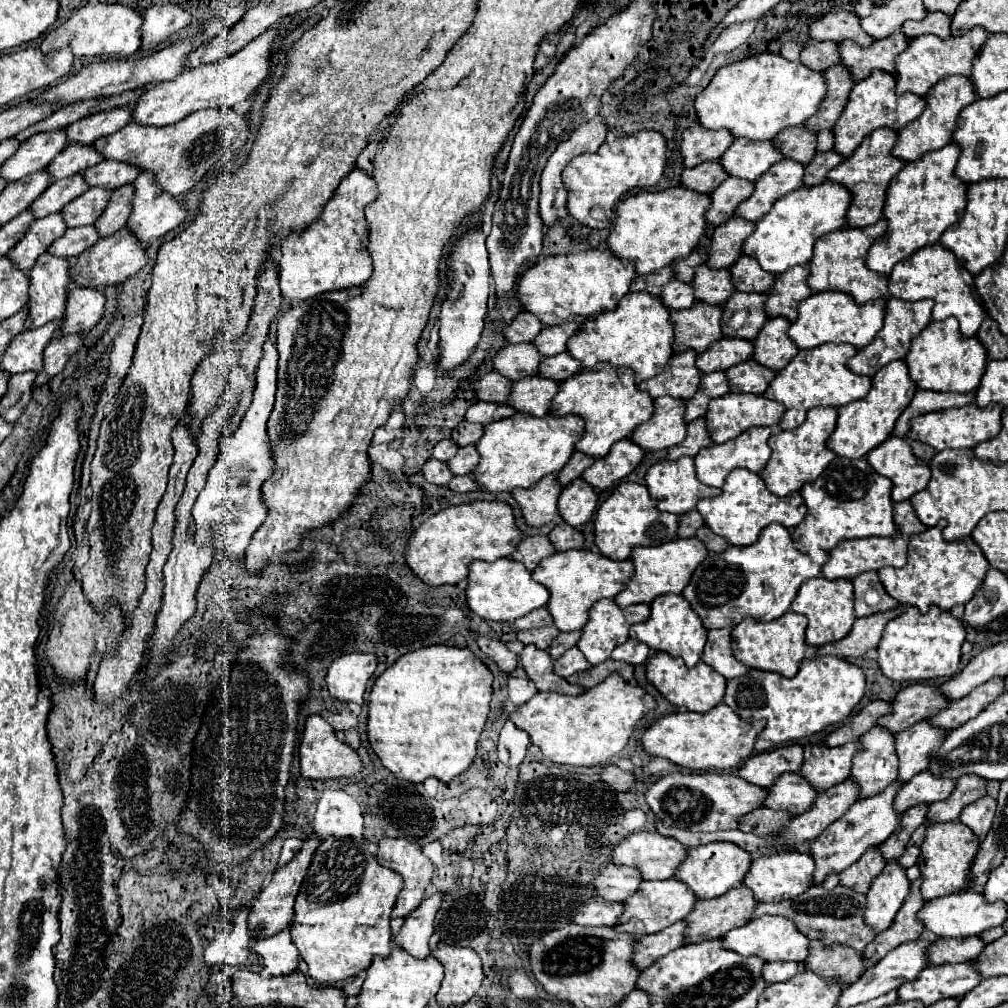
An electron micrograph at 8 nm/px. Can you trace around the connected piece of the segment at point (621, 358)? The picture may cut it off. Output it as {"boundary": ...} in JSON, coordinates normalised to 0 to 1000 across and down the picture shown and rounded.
{"boundary":[[[625,291],[613,301],[609,309],[601,309],[591,316],[577,320],[575,328],[563,336],[562,348],[573,356],[579,366],[587,366],[597,358],[609,364],[627,366],[631,380],[635,380],[653,372],[667,354],[669,324],[663,314],[665,309],[661,309],[653,295],[641,291]]]}

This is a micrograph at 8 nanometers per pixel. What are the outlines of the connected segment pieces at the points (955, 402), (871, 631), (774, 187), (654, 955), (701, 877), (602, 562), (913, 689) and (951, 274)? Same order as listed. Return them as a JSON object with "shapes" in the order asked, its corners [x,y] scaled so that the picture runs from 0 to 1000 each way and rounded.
{"shapes":[[[[911,386],[905,400],[899,404],[899,408],[891,414],[887,430],[895,436],[899,436],[901,430],[901,420],[905,414],[923,410],[923,408],[935,408],[935,406],[942,406],[942,404],[956,404],[962,402],[968,394],[968,388],[960,388],[960,390],[929,390],[929,388],[915,388]]],[[[891,600],[887,606],[879,606],[879,608],[849,614],[841,632],[837,632],[835,636],[827,636],[827,638],[821,638],[821,640],[813,642],[812,650],[829,650],[829,652],[843,654],[843,652],[853,652],[863,644],[869,644],[877,620],[883,614],[891,612],[895,606],[897,606],[897,602]]],[[[776,158],[768,162],[748,182],[746,193],[730,205],[728,213],[740,219],[748,219],[748,221],[754,219],[760,213],[760,209],[764,209],[770,197],[796,186],[796,172],[798,172],[798,166],[784,158]]],[[[673,914],[649,928],[633,930],[631,938],[629,938],[629,947],[627,947],[629,959],[641,961],[651,951],[659,949],[663,943],[669,943],[675,938],[679,938],[679,922],[681,922],[681,916]]],[[[702,836],[696,840],[683,842],[677,860],[673,860],[673,864],[669,866],[669,872],[681,876],[685,884],[688,884],[690,892],[706,892],[730,880],[736,874],[736,868],[742,866],[742,862],[744,862],[742,844],[734,842],[728,836]]],[[[573,545],[550,549],[548,553],[538,555],[538,559],[534,559],[534,564],[528,566],[528,574],[538,578],[546,586],[542,604],[546,606],[550,620],[556,626],[573,626],[583,616],[583,604],[599,592],[611,592],[619,584],[627,568],[629,561],[625,555],[607,557],[603,553],[597,553],[595,549]]],[[[909,678],[889,688],[883,697],[883,709],[875,709],[875,713],[871,713],[871,719],[881,723],[883,727],[891,727],[915,713],[923,713],[925,709],[938,703],[940,697],[942,695],[929,682]]],[[[933,241],[915,245],[903,257],[889,261],[881,275],[881,287],[889,297],[927,297],[925,316],[937,318],[942,313],[948,314],[954,334],[966,334],[974,322],[974,316],[978,316],[978,307],[974,301],[970,301],[966,291],[966,275]]]]}

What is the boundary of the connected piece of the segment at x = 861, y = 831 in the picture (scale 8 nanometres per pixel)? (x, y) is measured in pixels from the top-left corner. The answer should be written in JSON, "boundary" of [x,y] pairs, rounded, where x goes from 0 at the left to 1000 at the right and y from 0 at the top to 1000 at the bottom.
{"boundary":[[[887,775],[883,781],[879,781],[877,787],[871,787],[863,793],[853,793],[843,801],[843,805],[839,805],[839,809],[835,809],[835,813],[827,814],[819,824],[815,824],[815,828],[812,828],[806,834],[804,848],[808,848],[808,856],[810,856],[808,878],[813,878],[823,866],[835,866],[839,860],[849,856],[861,840],[869,840],[871,836],[877,836],[883,830],[883,826],[893,816],[893,809],[885,801],[887,789],[893,781],[895,777]]]}

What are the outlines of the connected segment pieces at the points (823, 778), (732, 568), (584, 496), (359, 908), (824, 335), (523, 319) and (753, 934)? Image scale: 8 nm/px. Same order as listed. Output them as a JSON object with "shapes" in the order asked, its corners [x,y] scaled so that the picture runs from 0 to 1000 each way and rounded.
{"shapes":[[[[837,737],[831,741],[815,741],[815,749],[808,751],[804,741],[798,747],[798,759],[792,765],[808,783],[817,785],[835,777],[843,769],[845,751],[851,743],[851,737]]],[[[768,519],[756,525],[752,537],[742,543],[722,543],[716,549],[702,549],[679,582],[677,592],[700,624],[730,622],[742,612],[766,616],[782,606],[796,576],[812,572],[813,563],[790,543],[780,523]]],[[[571,475],[569,479],[565,479],[565,483],[560,483],[554,493],[556,513],[567,523],[575,523],[585,517],[587,509],[591,507],[591,501],[593,493],[589,485],[577,475]]],[[[325,830],[319,834],[315,844],[312,846],[312,854],[300,874],[300,884],[294,890],[292,912],[288,916],[288,928],[292,938],[296,939],[300,951],[306,957],[306,967],[313,977],[323,979],[327,975],[341,973],[345,969],[353,969],[357,963],[363,963],[369,951],[387,947],[387,906],[393,896],[395,886],[399,884],[399,870],[391,864],[379,860],[373,850],[365,844],[363,832],[335,832]]],[[[819,289],[819,291],[808,291],[796,303],[792,305],[792,316],[784,322],[782,334],[788,338],[792,346],[806,346],[817,340],[841,340],[849,346],[855,346],[861,342],[871,326],[875,324],[879,297],[861,299],[859,303],[849,303],[847,297],[839,291],[831,289]]],[[[514,311],[512,316],[502,322],[500,334],[504,340],[526,340],[538,326],[540,322],[528,311]]],[[[756,908],[756,910],[746,912],[744,916],[740,916],[736,920],[730,920],[728,924],[722,924],[714,932],[716,932],[716,938],[724,939],[724,943],[734,945],[738,949],[752,947],[760,955],[764,955],[764,953],[790,953],[790,955],[796,955],[802,947],[802,936],[804,936],[804,932],[800,928],[790,924],[790,918],[784,912],[778,912],[774,908]]]]}

